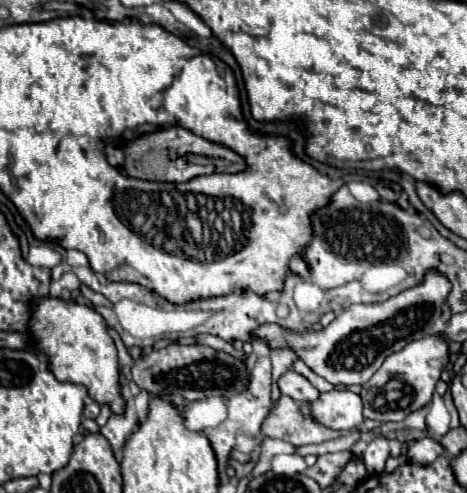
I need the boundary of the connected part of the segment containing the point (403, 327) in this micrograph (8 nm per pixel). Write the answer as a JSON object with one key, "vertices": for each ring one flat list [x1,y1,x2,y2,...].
{"vertices":[[432,270,424,276,424,282,376,304,352,304,338,314,322,330,294,332,278,324,262,324,252,336,266,342,270,348,290,348,296,356,310,366,318,376,330,384,366,384,370,376,380,368,386,356,400,352,406,344,432,336,440,318,440,308,450,292,450,282,440,272]]}

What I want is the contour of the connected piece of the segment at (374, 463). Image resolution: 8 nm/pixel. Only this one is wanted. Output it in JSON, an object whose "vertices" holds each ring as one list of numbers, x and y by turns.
{"vertices":[[378,436,378,438,370,440,370,444,368,444,368,448,364,450,362,458,364,458,366,470,368,470,370,476,380,474,380,472,384,470,386,460,390,458,390,442,388,442,388,438]]}

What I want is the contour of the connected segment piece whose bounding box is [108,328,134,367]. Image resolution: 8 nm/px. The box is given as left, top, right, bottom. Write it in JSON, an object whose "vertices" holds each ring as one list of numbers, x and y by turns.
{"vertices":[[108,328,108,333,113,338,116,348,118,350,118,361,119,361,120,367,130,367,134,361,131,355,129,354,127,348,123,344,120,336,112,328]]}

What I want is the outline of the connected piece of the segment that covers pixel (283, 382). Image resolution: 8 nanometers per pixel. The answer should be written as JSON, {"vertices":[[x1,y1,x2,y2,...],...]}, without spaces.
{"vertices":[[288,370,278,378,278,388,298,404,302,404,302,400,314,400,314,396,318,396,318,390,308,382,308,378,294,370]]}

